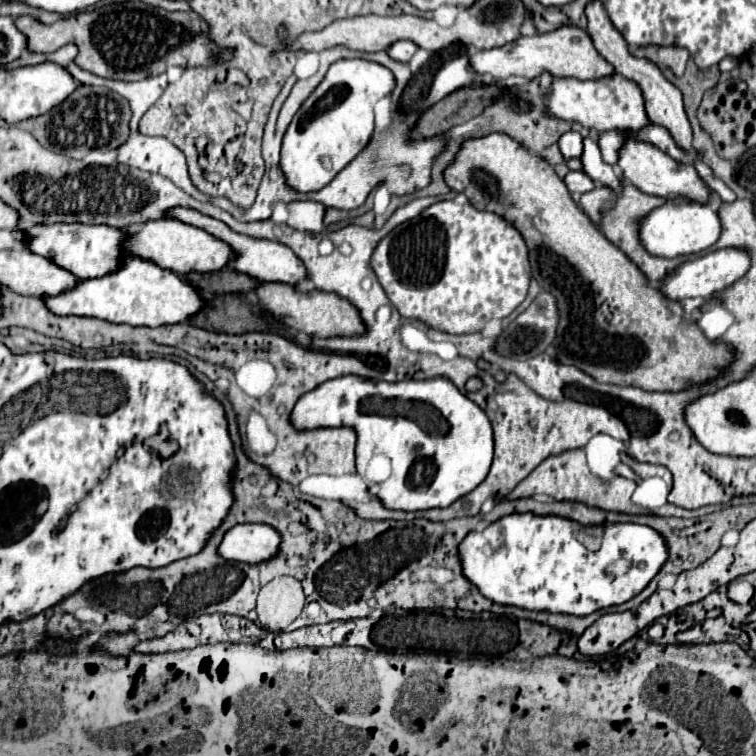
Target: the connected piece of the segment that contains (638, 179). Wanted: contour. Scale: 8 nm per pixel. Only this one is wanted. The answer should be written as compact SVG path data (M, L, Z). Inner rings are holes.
M629 130L627 140L619 148L617 164L621 166L625 180L629 180L633 186L637 186L645 194L655 194L655 196L663 196L663 198L669 194L673 194L673 196L681 194L681 196L687 196L689 200L695 200L695 202L709 200L709 188L703 184L703 180L699 178L693 164L677 164L669 154L661 152L657 146L637 140L633 130Z

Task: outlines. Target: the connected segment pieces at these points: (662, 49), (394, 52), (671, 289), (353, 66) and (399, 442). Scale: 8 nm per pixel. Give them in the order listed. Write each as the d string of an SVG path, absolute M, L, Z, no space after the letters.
M645 46L645 48L631 48L635 56L649 58L657 66L667 66L673 70L675 76L683 76L687 62L689 62L689 50L677 48L677 46Z
M397 40L393 42L389 48L387 48L387 54L393 58L393 60L399 60L399 62L409 62L409 58L413 56L413 52L417 50L417 46L409 40Z
M721 248L721 250L713 250L709 254L703 254L695 260L683 262L673 274L669 274L665 278L665 284L661 286L661 290L671 300L683 300L683 298L693 298L693 296L707 300L713 294L733 286L741 276L745 276L745 272L749 272L749 268L751 268L751 252L749 250L745 250L745 248Z
M337 60L321 80L321 84L301 104L289 124L289 132L283 136L281 146L281 170L287 176L287 184L299 192L313 192L327 186L339 170L343 170L371 140L373 136L373 104L387 96L395 86L391 70L369 60Z
M339 376L299 398L293 408L293 426L301 430L321 426L353 428L357 432L357 474L363 476L383 504L393 510L447 508L485 480L493 460L493 430L487 414L443 376L403 382Z

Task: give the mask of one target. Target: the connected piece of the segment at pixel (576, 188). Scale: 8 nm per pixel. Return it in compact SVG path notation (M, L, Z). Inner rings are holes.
M571 170L565 176L564 182L571 192L589 192L595 188L595 182L585 172L577 172L577 170Z

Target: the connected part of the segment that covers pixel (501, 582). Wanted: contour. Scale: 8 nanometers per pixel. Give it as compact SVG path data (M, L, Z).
M513 514L461 542L465 576L483 596L535 612L587 616L639 594L667 560L665 540L649 526L581 526L557 516Z

